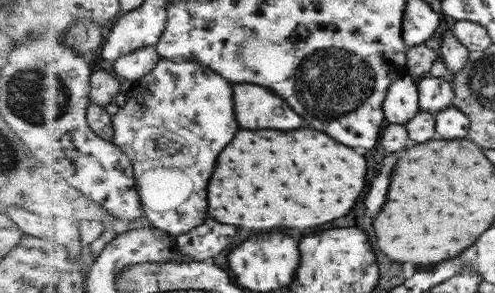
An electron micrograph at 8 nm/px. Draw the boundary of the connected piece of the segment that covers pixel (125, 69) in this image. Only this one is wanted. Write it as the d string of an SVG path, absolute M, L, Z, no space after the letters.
M150 45L121 57L113 65L114 73L124 79L137 81L150 75L163 60L157 45Z

